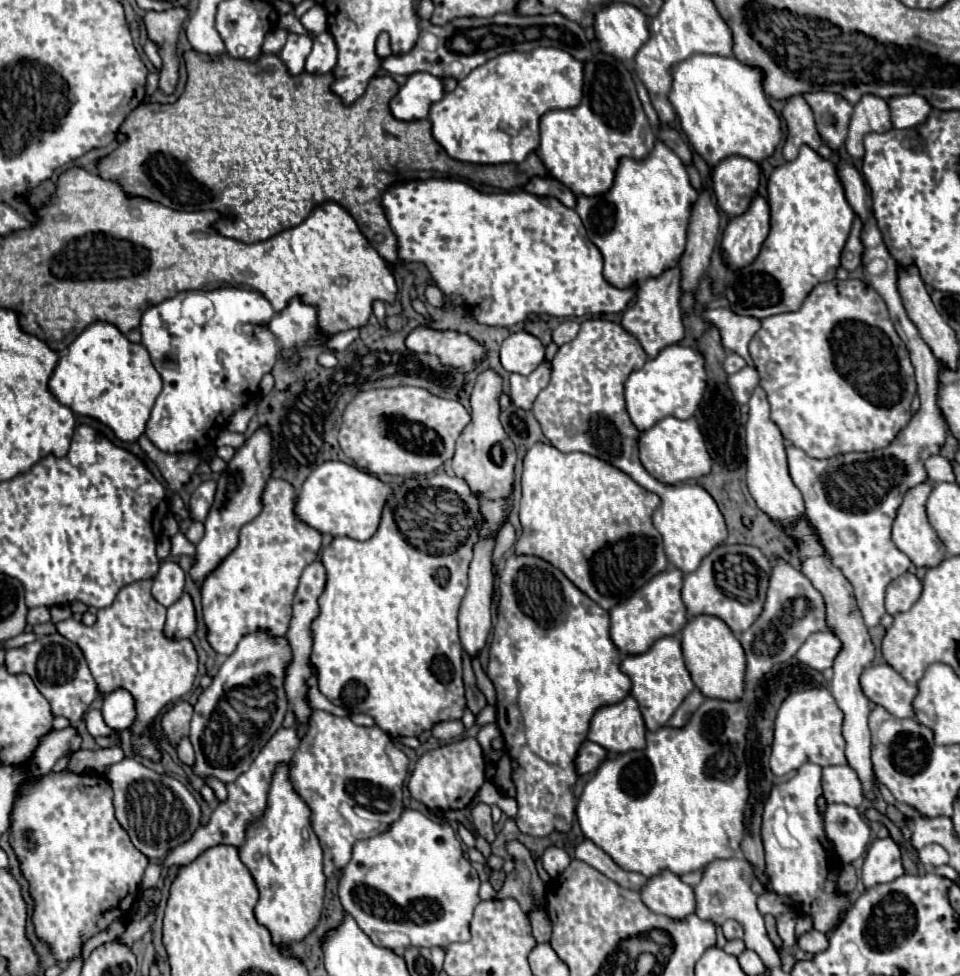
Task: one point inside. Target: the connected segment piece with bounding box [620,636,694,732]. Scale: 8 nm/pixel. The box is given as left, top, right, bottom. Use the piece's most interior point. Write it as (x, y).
(660, 681)

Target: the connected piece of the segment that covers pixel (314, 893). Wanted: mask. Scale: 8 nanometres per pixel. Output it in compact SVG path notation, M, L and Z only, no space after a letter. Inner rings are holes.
M290 764L276 766L266 812L248 826L238 852L260 890L260 900L254 910L258 922L264 924L274 942L282 946L304 940L320 920L326 876L322 872L322 848L310 824L310 808L290 782Z

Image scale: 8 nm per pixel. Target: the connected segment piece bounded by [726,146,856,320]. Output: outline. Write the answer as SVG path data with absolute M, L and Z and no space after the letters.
M802 146L796 160L786 162L784 166L778 166L770 174L768 204L772 212L770 234L764 240L758 258L752 264L732 272L726 284L726 298L730 302L728 308L740 316L752 316L758 320L764 320L768 316L782 314L782 312L796 312L802 300L810 294L810 290L816 284L830 282L836 278L836 270L840 266L840 254L850 234L852 220L856 216L838 180L836 164L832 160L820 158L810 146Z

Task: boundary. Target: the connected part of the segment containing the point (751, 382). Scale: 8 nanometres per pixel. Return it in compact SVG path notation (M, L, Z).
M746 366L740 372L728 376L728 386L732 390L732 396L736 404L746 404L750 400L750 394L758 386L758 372L754 366Z

